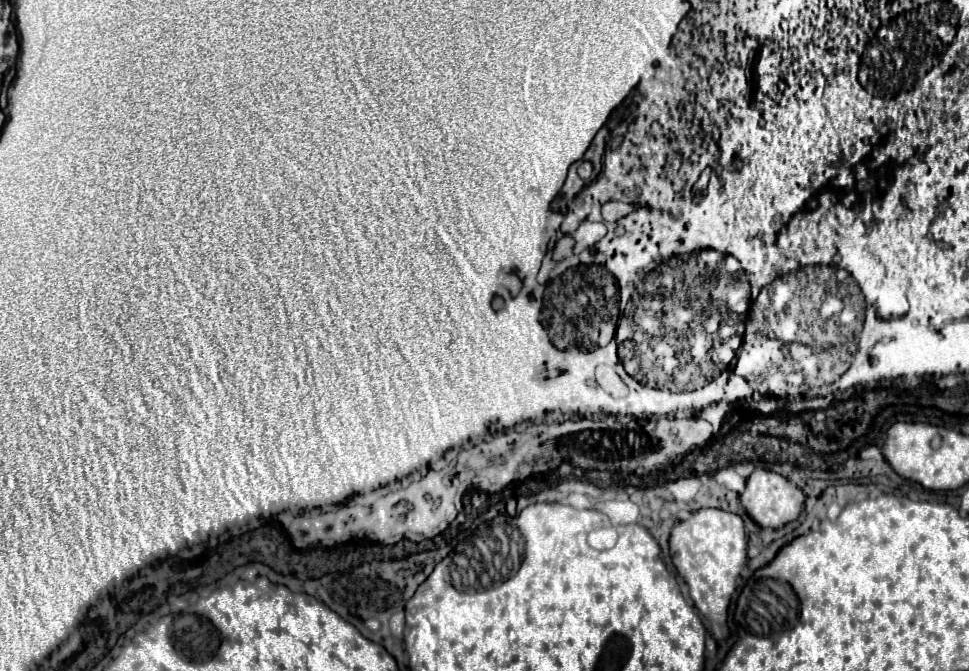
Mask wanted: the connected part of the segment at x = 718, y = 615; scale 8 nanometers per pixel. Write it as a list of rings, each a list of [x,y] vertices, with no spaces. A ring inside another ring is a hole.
[[[712,507],[692,511],[690,517],[686,521],[678,521],[670,533],[672,563],[690,587],[690,597],[694,599],[696,609],[710,621],[716,641],[728,637],[726,615],[732,593],[736,591],[736,579],[748,559],[746,543],[748,539],[740,515]]]

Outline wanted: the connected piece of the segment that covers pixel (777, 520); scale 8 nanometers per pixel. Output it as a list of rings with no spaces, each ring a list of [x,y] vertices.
[[[754,469],[754,473],[746,481],[746,489],[740,495],[740,501],[748,515],[754,519],[754,523],[770,529],[780,529],[782,525],[794,521],[804,509],[804,499],[806,495],[802,493],[802,489],[798,489],[786,477],[766,469]]]

